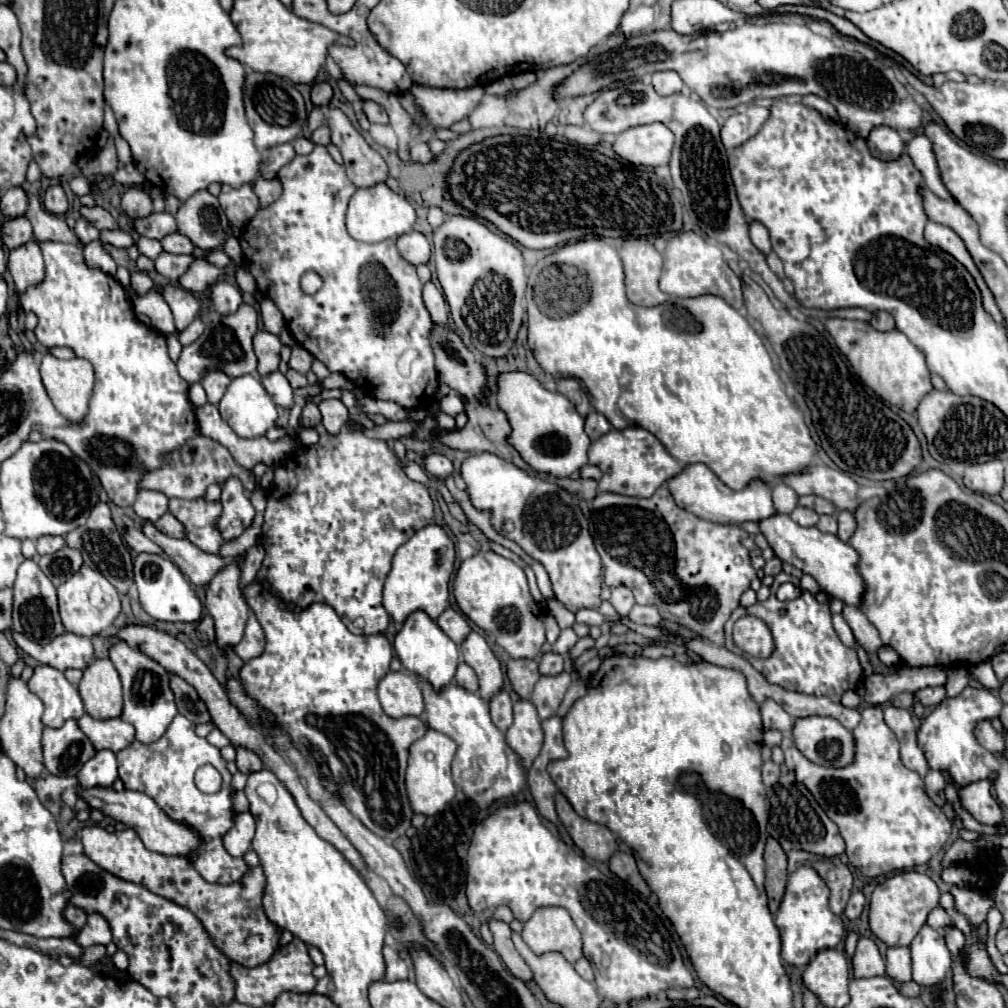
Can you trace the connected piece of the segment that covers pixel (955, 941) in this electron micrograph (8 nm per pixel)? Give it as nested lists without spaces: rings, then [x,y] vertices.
[[[956,927],[946,935],[946,945],[948,945],[948,949],[952,951],[952,953],[956,953],[956,951],[960,951],[962,947],[964,947],[964,943],[966,943],[968,939],[964,937],[964,933],[962,931],[958,931]]]

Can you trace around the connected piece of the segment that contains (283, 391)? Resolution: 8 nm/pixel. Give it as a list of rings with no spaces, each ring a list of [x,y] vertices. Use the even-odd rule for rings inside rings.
[[[272,371],[262,377],[262,385],[268,391],[268,395],[274,399],[276,405],[290,409],[294,405],[294,393],[288,383],[288,379],[280,371]]]

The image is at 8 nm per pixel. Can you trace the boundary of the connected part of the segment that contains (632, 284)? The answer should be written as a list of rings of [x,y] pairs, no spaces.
[[[628,239],[620,249],[626,273],[626,297],[634,305],[654,307],[670,299],[658,287],[662,273],[662,255],[648,241]]]

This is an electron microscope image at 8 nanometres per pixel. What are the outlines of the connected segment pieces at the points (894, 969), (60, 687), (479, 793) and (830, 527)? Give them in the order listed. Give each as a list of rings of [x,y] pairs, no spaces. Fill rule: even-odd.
[[[890,947],[886,953],[886,975],[898,983],[912,979],[910,949],[908,947]]]
[[[50,665],[34,667],[34,675],[28,681],[28,689],[44,703],[42,723],[48,727],[60,727],[68,719],[80,719],[84,715],[84,703],[74,685],[68,683],[60,669]]]
[[[416,675],[416,681],[420,685],[422,697],[424,697],[424,711],[428,719],[428,727],[434,731],[440,731],[456,741],[458,753],[452,761],[452,775],[454,783],[480,807],[488,807],[496,799],[508,799],[516,795],[524,787],[524,775],[520,767],[518,755],[506,745],[504,733],[512,725],[512,701],[506,691],[500,691],[488,703],[478,693],[468,693],[468,689],[448,683],[440,691],[436,691],[424,677]],[[492,715],[492,719],[490,719]],[[478,767],[478,773],[472,779],[462,779],[464,769]]]
[[[836,513],[834,515],[820,515],[820,521],[816,525],[822,533],[836,533],[838,529],[838,521],[836,521]]]

